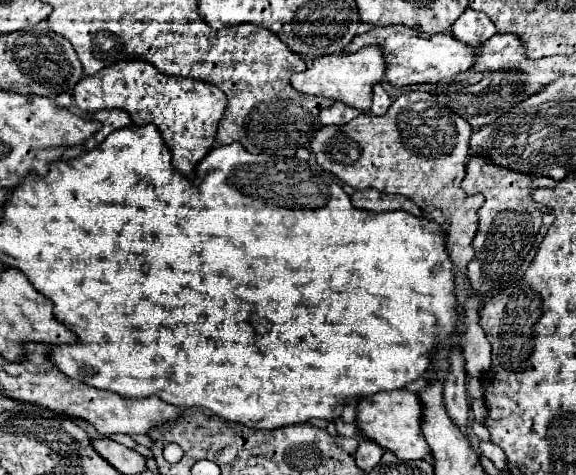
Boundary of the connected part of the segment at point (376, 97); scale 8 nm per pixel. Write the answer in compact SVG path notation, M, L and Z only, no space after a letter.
M377 84L375 90L373 90L373 108L371 108L371 114L383 116L389 106L391 106L391 98L389 98L387 92L383 90L383 86Z

